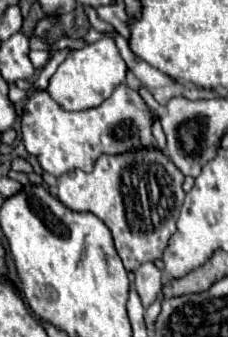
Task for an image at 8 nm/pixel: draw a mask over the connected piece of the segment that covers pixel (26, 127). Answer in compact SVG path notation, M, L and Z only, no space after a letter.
M126 83L118 85L114 93L98 107L84 109L84 111L64 111L50 95L48 91L32 91L26 99L26 107L22 113L22 141L30 155L34 155L44 171L48 171L54 177L60 177L72 169L82 169L86 173L92 171L96 159L100 155L120 155L136 149L148 149L154 147L154 135L152 125L160 119L138 95L138 91L130 89Z

